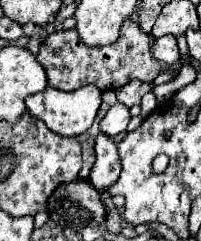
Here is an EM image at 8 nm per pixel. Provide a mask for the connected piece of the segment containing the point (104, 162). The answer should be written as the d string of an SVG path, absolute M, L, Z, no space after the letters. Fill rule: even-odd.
M103 133L97 135L95 153L97 153L97 161L95 161L95 167L91 171L89 181L93 183L95 189L103 191L117 181L117 177L121 173L121 159L119 159L117 145L113 143L113 139L103 135Z

